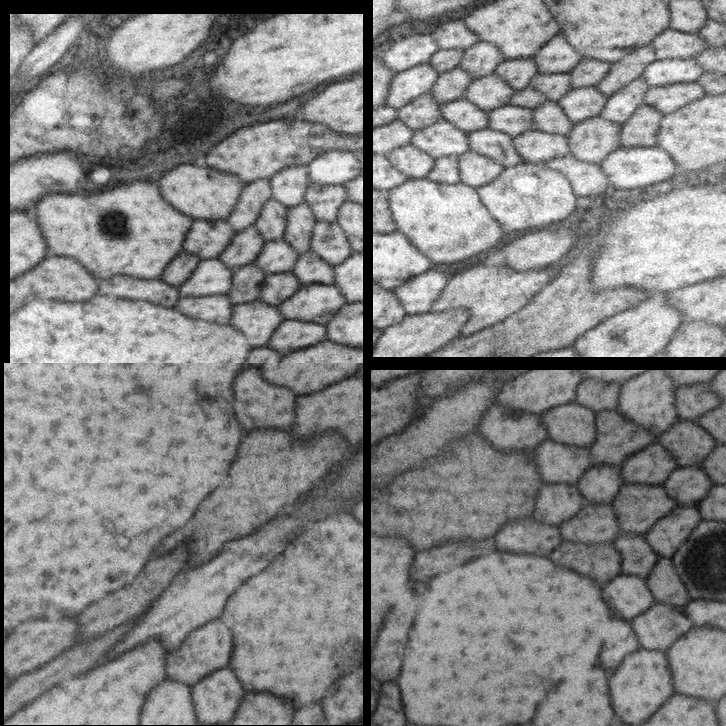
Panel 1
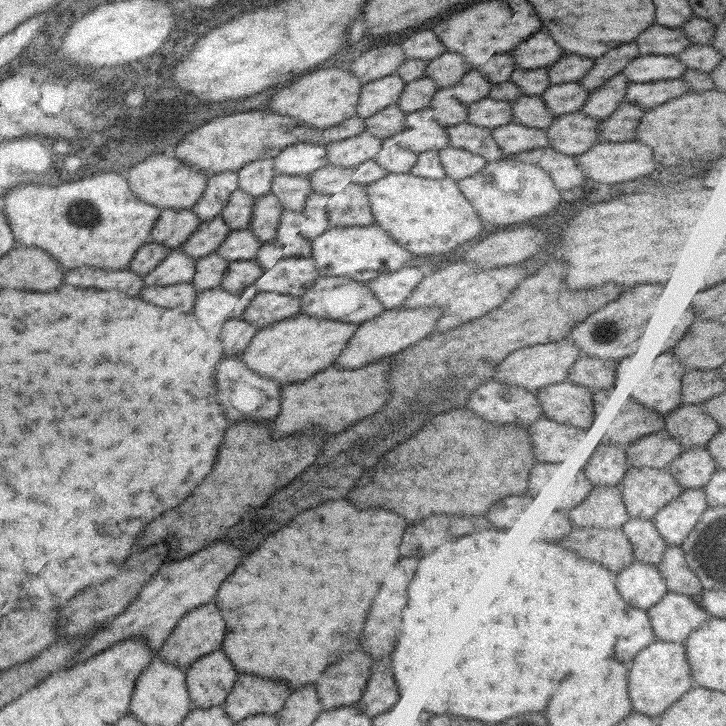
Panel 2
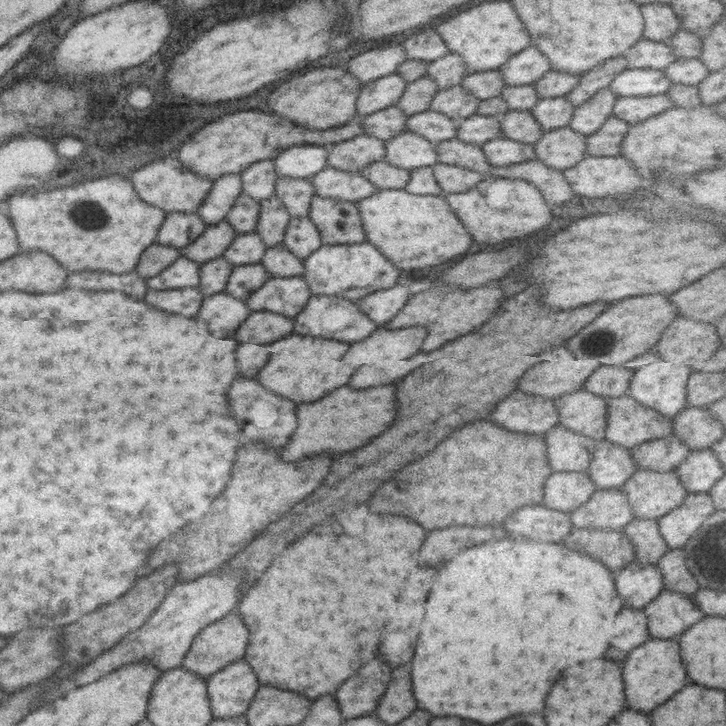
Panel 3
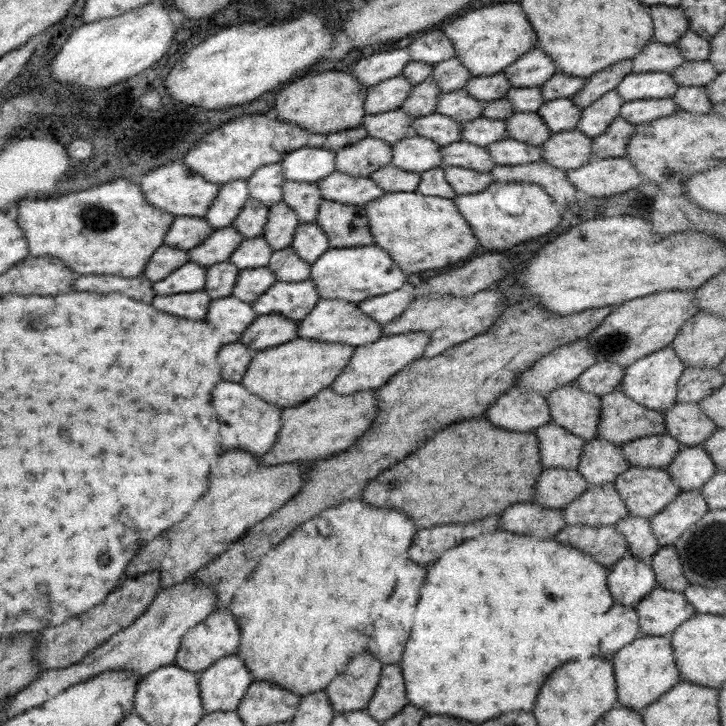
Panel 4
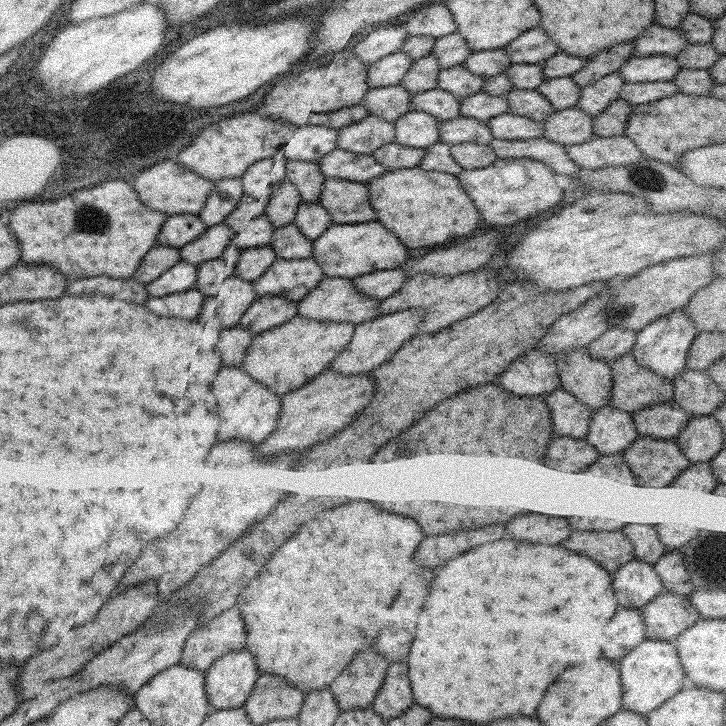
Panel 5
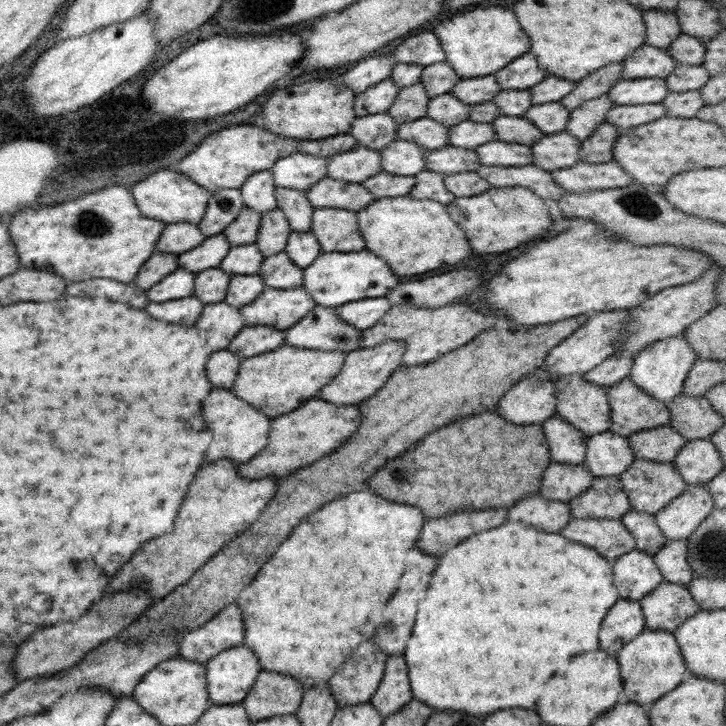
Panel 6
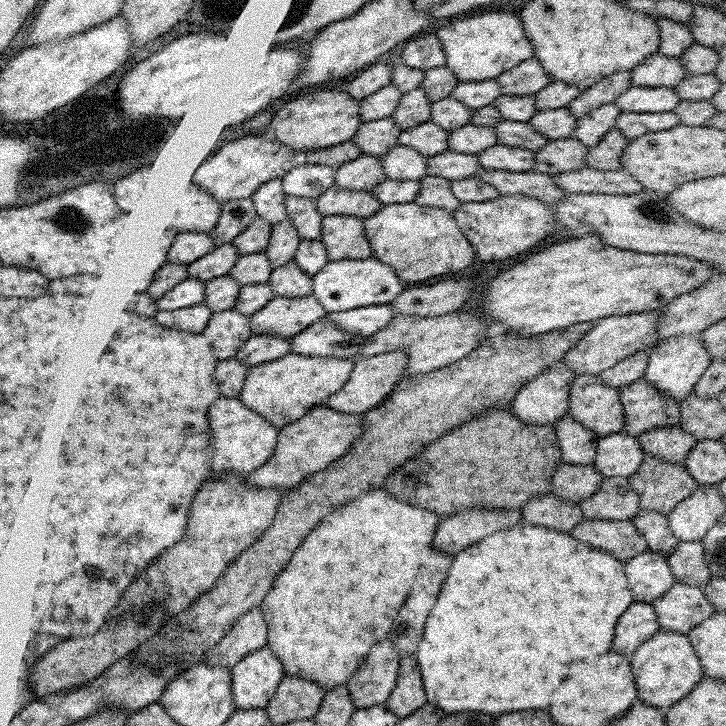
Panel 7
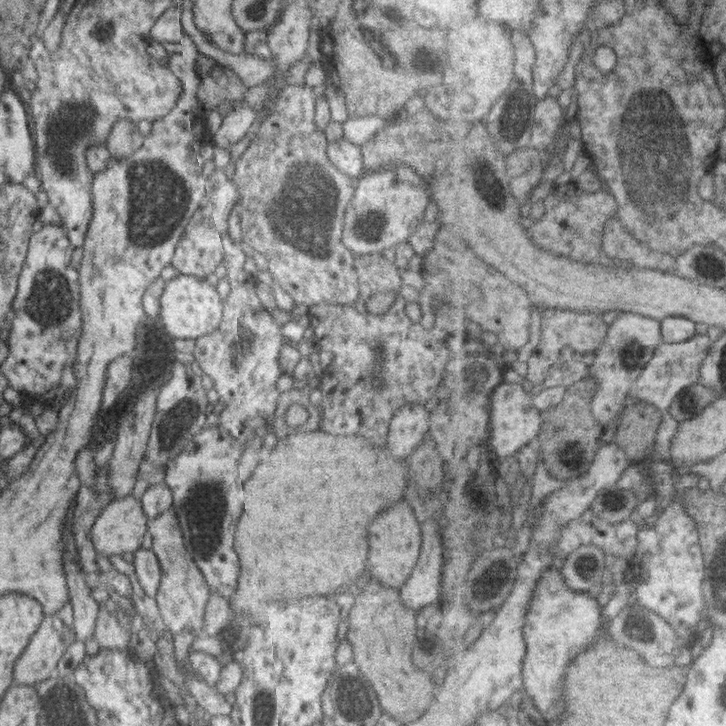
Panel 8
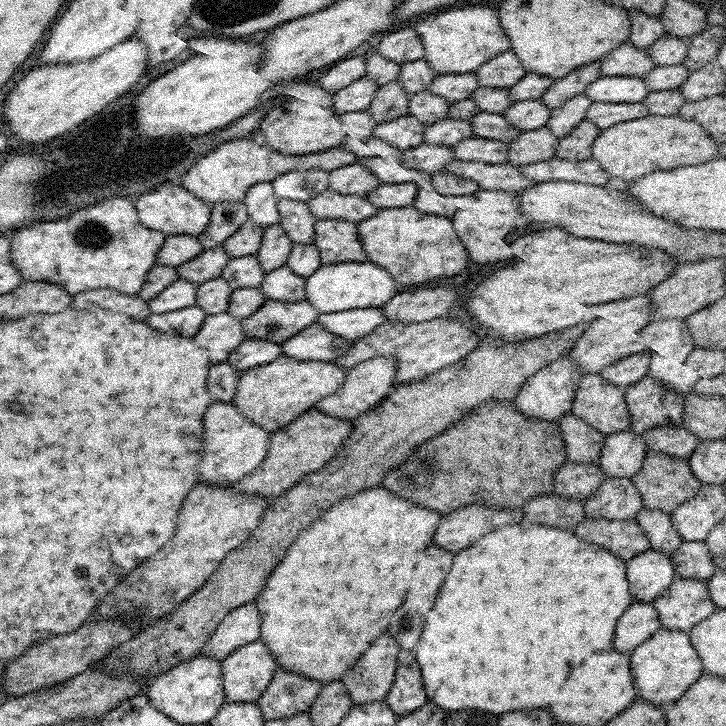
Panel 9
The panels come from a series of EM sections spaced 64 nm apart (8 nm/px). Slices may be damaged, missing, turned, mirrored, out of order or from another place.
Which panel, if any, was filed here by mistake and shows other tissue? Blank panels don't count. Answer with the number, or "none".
8

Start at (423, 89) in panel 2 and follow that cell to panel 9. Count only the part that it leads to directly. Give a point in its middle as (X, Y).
(391, 102)

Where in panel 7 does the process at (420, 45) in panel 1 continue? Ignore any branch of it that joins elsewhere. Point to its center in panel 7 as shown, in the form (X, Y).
(378, 76)

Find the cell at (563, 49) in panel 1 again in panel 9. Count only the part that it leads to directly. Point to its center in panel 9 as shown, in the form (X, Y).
(504, 72)

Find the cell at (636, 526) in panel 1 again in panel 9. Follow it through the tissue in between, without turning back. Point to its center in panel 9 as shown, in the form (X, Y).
(662, 482)

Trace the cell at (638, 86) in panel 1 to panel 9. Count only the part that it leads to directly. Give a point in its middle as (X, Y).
(563, 120)

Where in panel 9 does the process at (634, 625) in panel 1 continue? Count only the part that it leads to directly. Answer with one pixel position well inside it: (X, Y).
(684, 603)

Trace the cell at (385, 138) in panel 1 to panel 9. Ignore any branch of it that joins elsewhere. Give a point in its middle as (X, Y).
(353, 179)

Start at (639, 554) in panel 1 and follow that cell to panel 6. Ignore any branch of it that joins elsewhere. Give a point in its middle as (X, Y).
(649, 540)

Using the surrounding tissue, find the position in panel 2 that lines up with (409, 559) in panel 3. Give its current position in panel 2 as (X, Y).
(392, 545)

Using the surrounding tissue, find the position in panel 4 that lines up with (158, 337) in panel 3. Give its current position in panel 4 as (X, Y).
(146, 337)

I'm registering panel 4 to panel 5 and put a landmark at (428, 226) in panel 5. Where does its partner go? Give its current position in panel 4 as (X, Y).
(422, 252)

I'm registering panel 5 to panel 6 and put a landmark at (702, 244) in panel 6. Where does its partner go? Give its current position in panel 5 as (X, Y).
(709, 215)

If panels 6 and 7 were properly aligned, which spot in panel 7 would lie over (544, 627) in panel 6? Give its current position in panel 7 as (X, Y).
(554, 631)

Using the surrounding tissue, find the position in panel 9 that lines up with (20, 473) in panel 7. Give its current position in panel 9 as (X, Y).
(38, 481)

